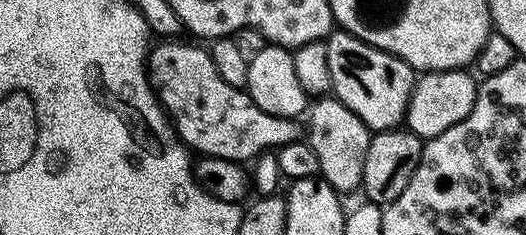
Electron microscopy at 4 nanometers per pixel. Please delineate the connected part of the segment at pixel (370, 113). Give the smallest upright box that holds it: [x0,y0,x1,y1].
[325,30,416,133]

